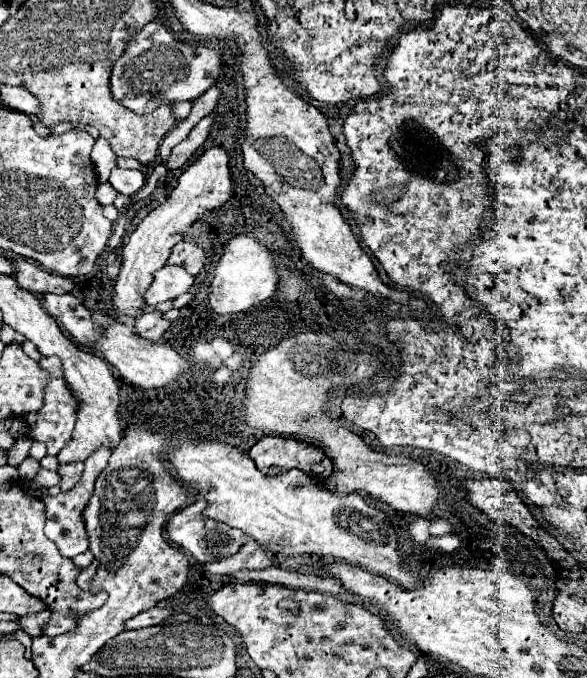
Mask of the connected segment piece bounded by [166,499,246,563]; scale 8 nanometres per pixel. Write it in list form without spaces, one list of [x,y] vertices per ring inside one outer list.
[[[196,499],[194,503],[186,505],[184,509],[176,511],[170,521],[166,523],[166,531],[168,531],[168,539],[178,545],[182,551],[190,553],[198,563],[208,563],[208,561],[216,561],[216,559],[224,559],[230,557],[234,553],[240,551],[240,547],[244,545],[244,533],[236,531],[224,523],[216,523],[212,519],[204,519],[202,517],[202,509],[204,509],[204,499]]]

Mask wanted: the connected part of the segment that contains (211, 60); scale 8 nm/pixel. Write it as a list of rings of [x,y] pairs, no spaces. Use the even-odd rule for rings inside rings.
[[[150,21],[128,41],[128,47],[120,59],[114,61],[110,73],[110,91],[126,109],[134,111],[136,115],[144,115],[152,113],[162,103],[192,101],[200,97],[208,87],[214,85],[218,75],[220,53],[204,45],[180,43],[162,23]],[[140,91],[148,91],[148,95]]]

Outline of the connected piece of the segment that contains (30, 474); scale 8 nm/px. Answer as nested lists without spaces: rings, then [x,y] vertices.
[[[26,457],[24,459],[24,463],[18,467],[18,473],[20,473],[20,477],[24,479],[34,479],[34,475],[38,473],[38,469],[40,469],[40,463],[36,461],[36,459],[32,459],[32,457]]]

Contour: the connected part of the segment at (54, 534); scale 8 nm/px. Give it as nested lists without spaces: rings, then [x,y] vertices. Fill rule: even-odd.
[[[102,447],[100,451],[96,451],[96,453],[84,463],[86,469],[84,469],[84,473],[82,473],[82,479],[80,479],[68,493],[60,493],[60,495],[56,495],[56,497],[48,495],[46,489],[38,487],[34,481],[26,481],[26,489],[32,491],[32,493],[36,493],[36,497],[42,497],[44,503],[46,503],[46,527],[44,527],[44,533],[48,535],[48,539],[52,539],[52,541],[60,547],[60,553],[64,553],[68,559],[72,559],[72,557],[76,557],[78,553],[84,553],[84,551],[88,549],[88,533],[86,533],[86,529],[84,529],[82,511],[84,511],[84,507],[88,505],[88,501],[90,501],[90,497],[92,497],[94,481],[96,481],[96,477],[104,471],[104,467],[106,467],[106,463],[108,463],[108,459],[110,459],[110,453],[112,453],[112,451],[108,451],[108,449],[104,449],[104,447]]]

